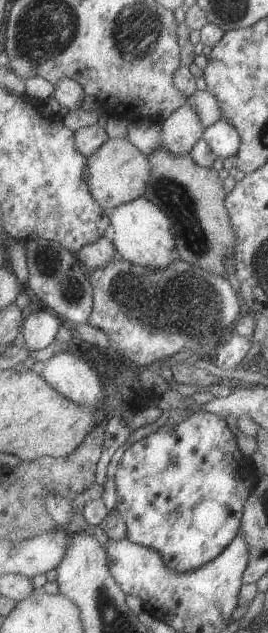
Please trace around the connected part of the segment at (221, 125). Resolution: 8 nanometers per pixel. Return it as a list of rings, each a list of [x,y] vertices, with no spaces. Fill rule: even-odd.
[[[223,118],[206,128],[205,139],[217,151],[222,159],[235,158],[242,147],[241,131],[227,119]]]

